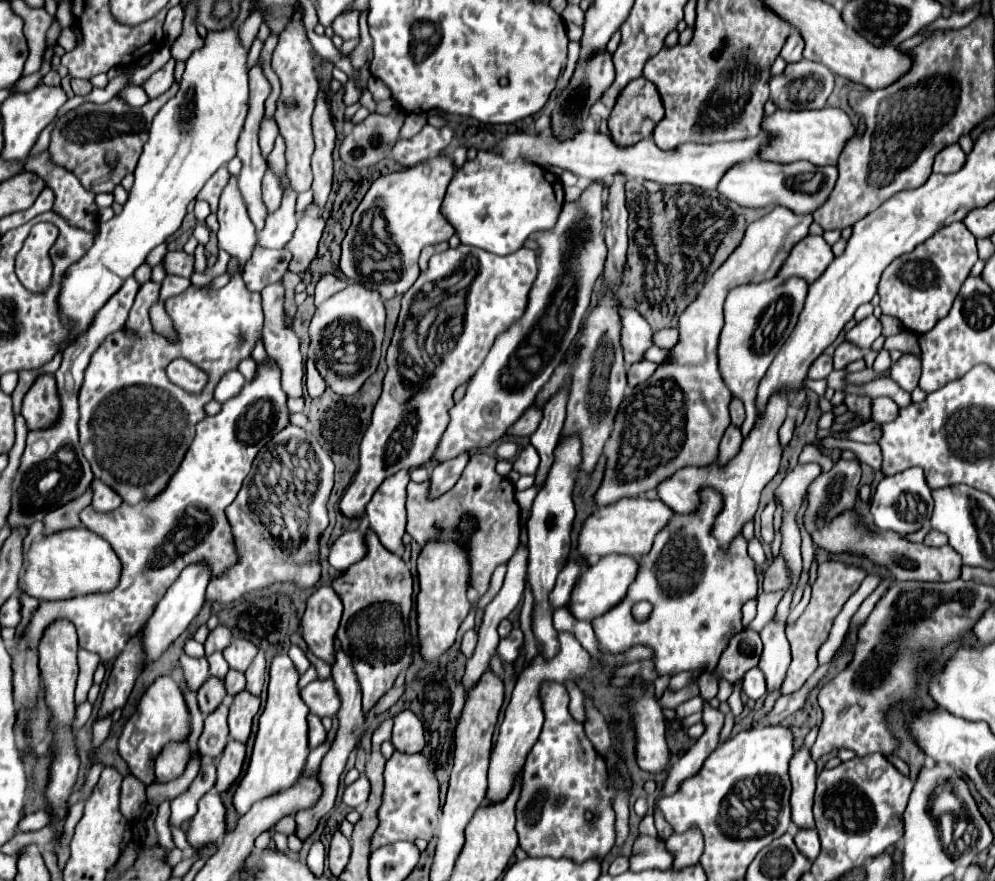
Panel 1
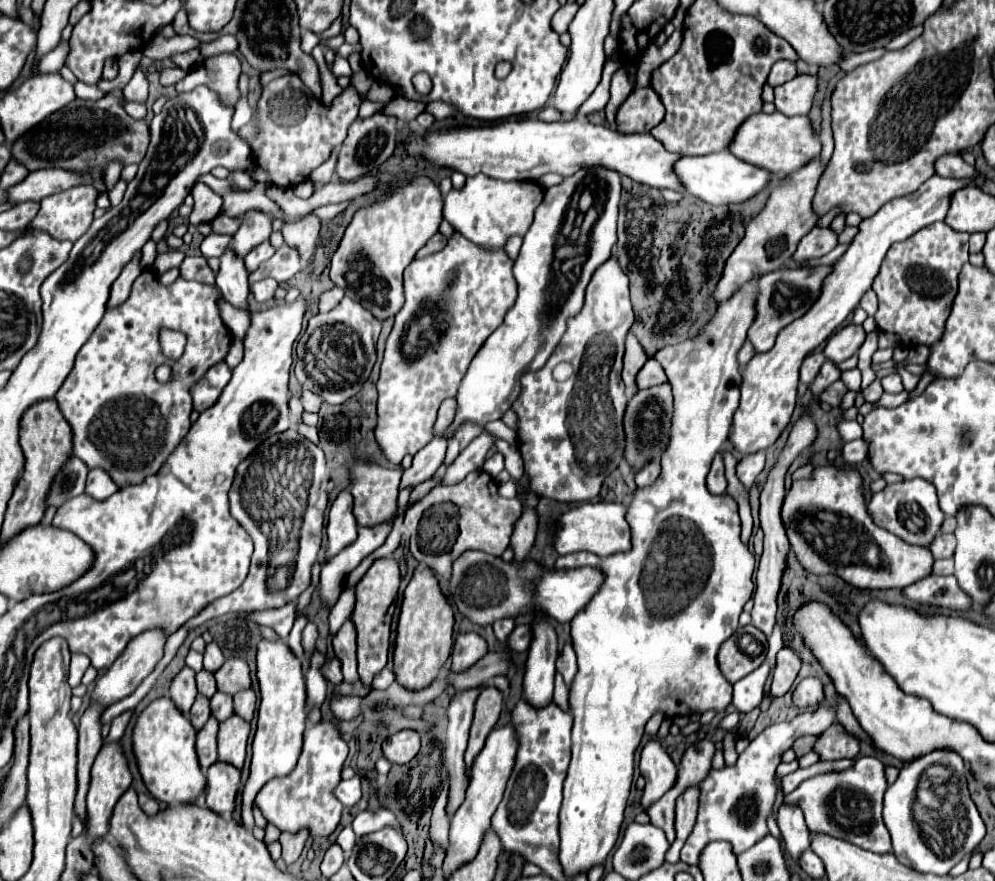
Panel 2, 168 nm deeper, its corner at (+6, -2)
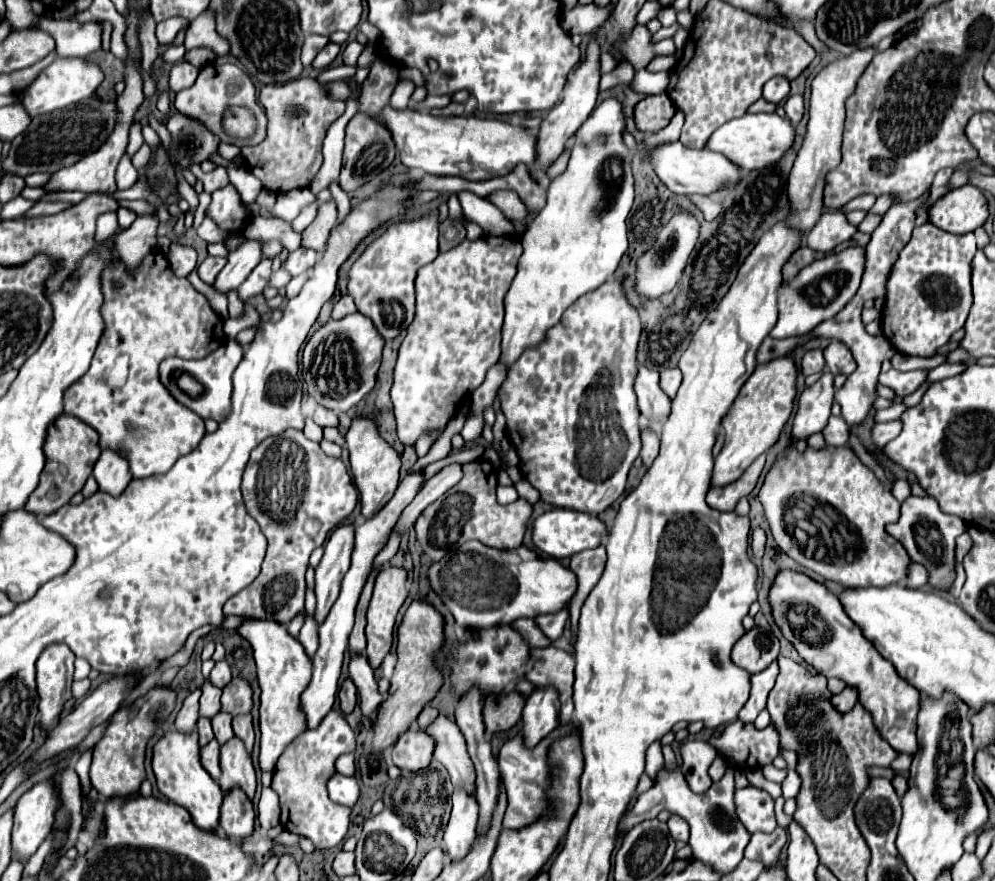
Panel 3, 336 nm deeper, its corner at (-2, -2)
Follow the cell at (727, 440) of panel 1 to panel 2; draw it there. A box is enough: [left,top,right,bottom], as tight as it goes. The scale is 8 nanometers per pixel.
[707,452,727,494]

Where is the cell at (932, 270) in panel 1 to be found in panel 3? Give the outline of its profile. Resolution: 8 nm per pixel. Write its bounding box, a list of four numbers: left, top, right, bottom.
[883,224,975,358]

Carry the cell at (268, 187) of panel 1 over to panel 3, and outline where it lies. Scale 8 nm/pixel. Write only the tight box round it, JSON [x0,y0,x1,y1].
[213,240,261,296]

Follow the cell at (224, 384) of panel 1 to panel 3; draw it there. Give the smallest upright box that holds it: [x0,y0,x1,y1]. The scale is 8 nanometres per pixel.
[159,340,243,422]

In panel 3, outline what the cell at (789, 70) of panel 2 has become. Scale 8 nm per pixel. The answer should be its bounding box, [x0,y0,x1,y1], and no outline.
[763,78,789,104]

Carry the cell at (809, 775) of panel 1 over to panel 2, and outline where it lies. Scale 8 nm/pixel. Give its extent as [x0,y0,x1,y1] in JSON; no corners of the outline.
[777,802,811,862]

